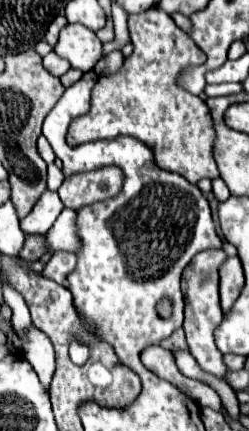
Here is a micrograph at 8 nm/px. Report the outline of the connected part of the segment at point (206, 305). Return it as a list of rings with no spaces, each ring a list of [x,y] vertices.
[[[210,249],[210,251],[200,251],[188,267],[182,273],[182,293],[186,301],[186,311],[184,311],[184,331],[188,339],[188,347],[192,357],[198,361],[198,365],[224,379],[224,373],[228,367],[222,361],[222,353],[214,345],[214,329],[222,323],[222,309],[220,309],[220,299],[218,299],[218,267],[226,261],[226,253],[222,249]]]

